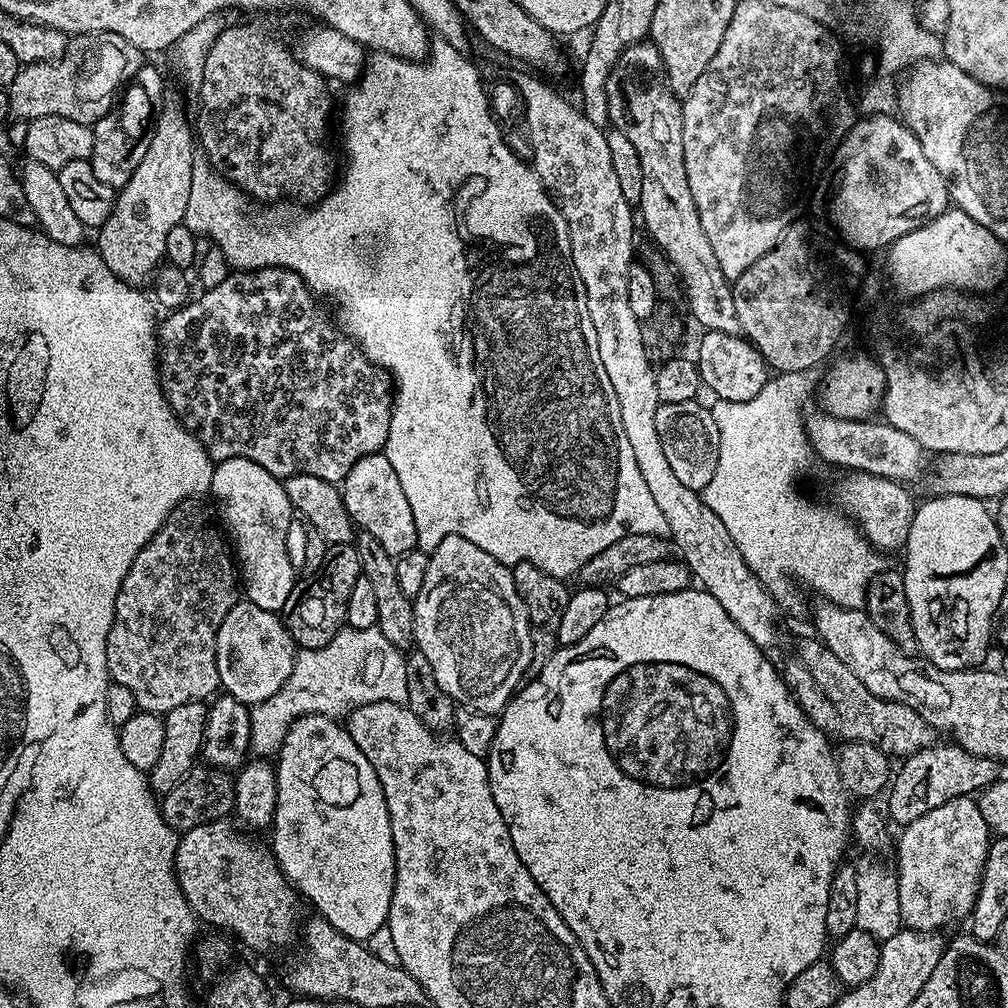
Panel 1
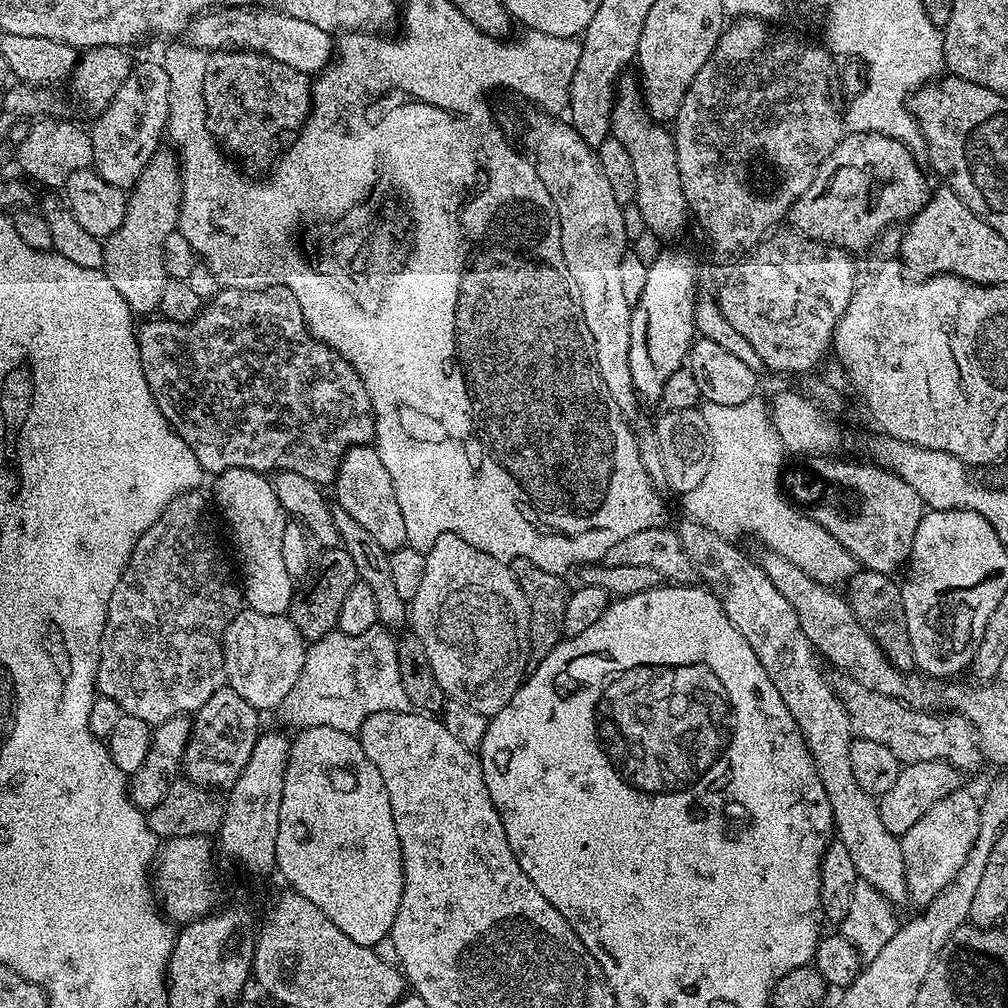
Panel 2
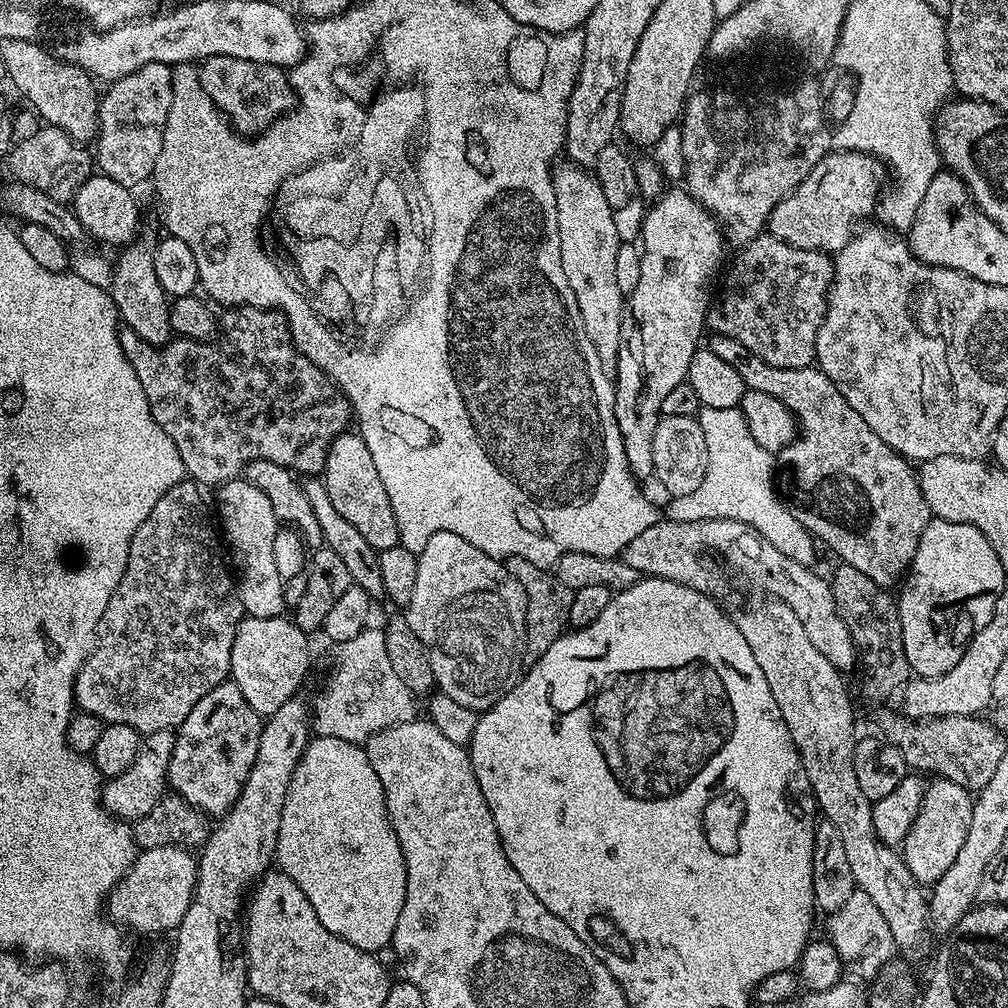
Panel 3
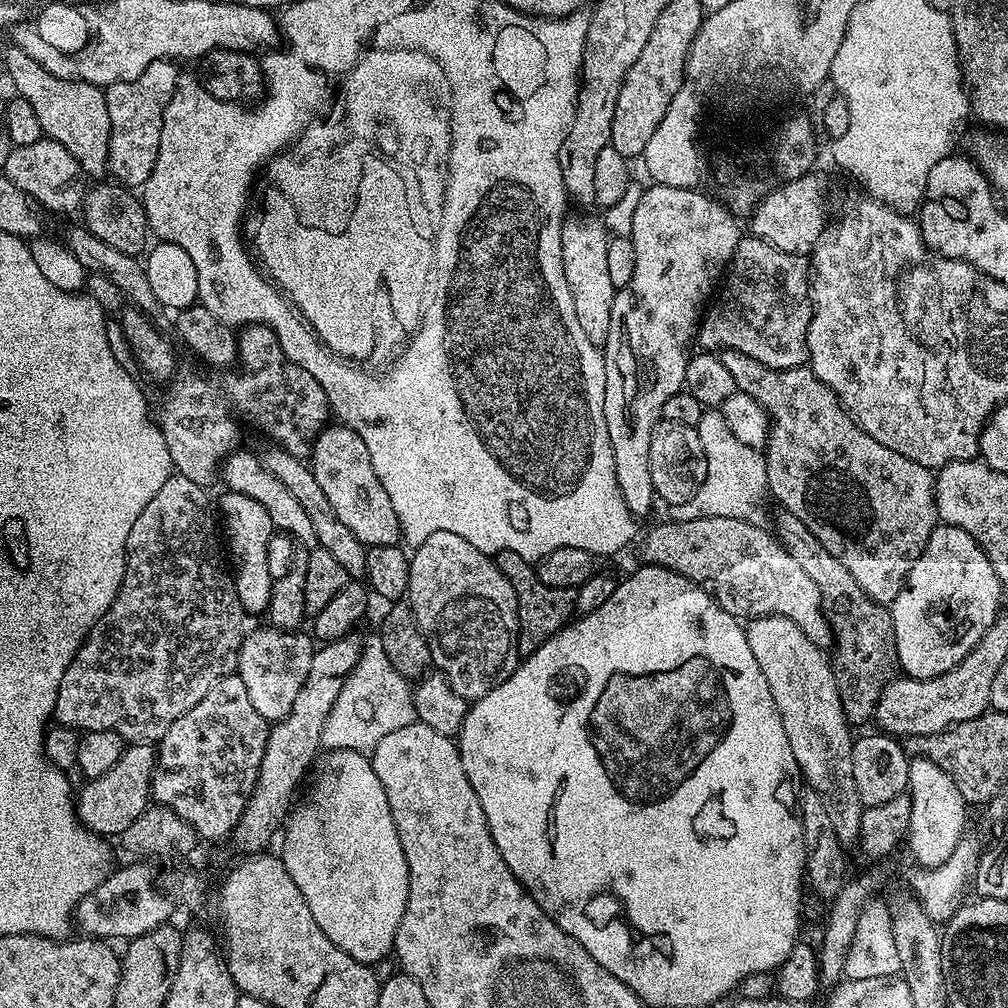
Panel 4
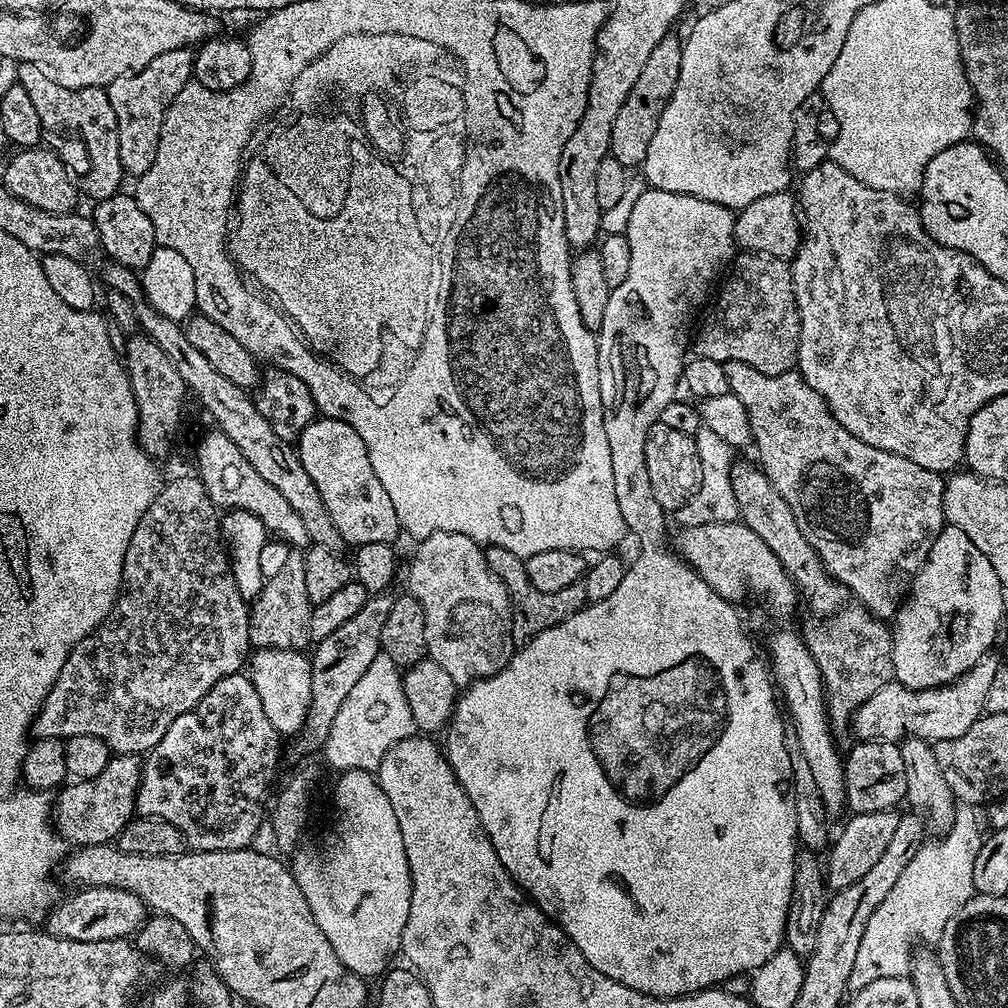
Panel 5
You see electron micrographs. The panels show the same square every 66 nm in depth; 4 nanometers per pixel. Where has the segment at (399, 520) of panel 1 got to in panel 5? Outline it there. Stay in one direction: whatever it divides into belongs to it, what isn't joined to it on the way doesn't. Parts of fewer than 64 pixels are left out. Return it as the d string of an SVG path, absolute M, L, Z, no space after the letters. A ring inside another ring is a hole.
M314 419L306 430L302 430L298 451L302 466L306 466L306 474L310 474L318 494L322 494L326 514L330 514L330 522L334 522L334 530L338 530L345 545L391 545L395 536L401 535L398 514L394 514L394 502L390 502L390 494L386 494L382 482L378 482L378 474L374 474L374 466L370 466L366 442L358 438L358 430L354 430L354 426L341 420Z

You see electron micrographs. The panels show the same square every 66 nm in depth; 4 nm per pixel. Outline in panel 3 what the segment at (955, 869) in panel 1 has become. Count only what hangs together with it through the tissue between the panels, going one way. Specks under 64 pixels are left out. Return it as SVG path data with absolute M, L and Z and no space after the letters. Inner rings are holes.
M936 778L933 781L933 784L929 783L924 789L920 813L914 818L902 845L902 855L906 866L921 886L935 884L942 878L942 874L946 874L946 870L950 870L950 866L954 866L954 858L958 858L958 850L962 850L962 842L966 842L966 830L970 830L970 814L974 799L973 793L954 782L943 778Z

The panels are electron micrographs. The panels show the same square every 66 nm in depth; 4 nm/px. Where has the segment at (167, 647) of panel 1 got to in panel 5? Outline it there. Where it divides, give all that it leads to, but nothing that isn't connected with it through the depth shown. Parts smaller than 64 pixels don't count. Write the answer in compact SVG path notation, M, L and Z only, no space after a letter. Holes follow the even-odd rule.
M191 475L176 476L169 484L167 481L156 493L154 502L150 502L146 514L142 514L142 518L134 530L134 538L130 538L130 546L126 546L124 582L120 594L116 598L116 604L110 610L108 617L89 636L82 638L82 642L78 642L78 646L74 646L74 650L70 650L70 654L62 666L62 674L58 674L50 694L46 694L44 705L40 707L40 713L37 714L36 721L32 724L32 732L39 739L66 741L78 734L90 734L94 738L102 738L113 753L122 756L147 754L154 746L158 746L158 742L162 742L162 734L166 734L166 730L170 726L170 722L174 722L174 718L178 718L194 706L198 706L202 697L222 678L237 675L245 667L246 657L250 652L248 638L250 604L249 601L242 598L242 594L238 594L238 586L234 582L230 557L220 534L221 513L218 511L216 503L206 494L206 488L200 481L199 475Z

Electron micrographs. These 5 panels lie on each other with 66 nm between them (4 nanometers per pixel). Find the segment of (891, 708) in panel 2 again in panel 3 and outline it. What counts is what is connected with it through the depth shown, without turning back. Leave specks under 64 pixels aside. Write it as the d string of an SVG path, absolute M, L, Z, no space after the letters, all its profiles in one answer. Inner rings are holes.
M899 711L888 712L880 720L880 728L883 739L892 744L902 754L905 764L909 769L917 773L936 772L937 777L954 782L958 786L968 789L975 794L980 791L990 778L994 778L994 770L998 767L998 762L1002 762L1002 754L1006 750L1005 733L996 727L995 723L988 724L979 715L975 716L939 716L933 720L911 720L908 716Z

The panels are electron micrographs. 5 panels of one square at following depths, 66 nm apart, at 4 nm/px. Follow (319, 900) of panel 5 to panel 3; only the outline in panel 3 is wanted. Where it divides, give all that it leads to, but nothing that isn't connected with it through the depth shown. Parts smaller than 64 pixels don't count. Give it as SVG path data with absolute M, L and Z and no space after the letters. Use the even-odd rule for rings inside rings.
M313 735L309 739L290 778L290 790L286 790L275 863L306 894L318 922L330 934L373 954L391 945L402 902L406 902L406 862L388 817L382 782L378 782L378 774L374 774L374 766L370 766L368 753L361 745L329 736Z

